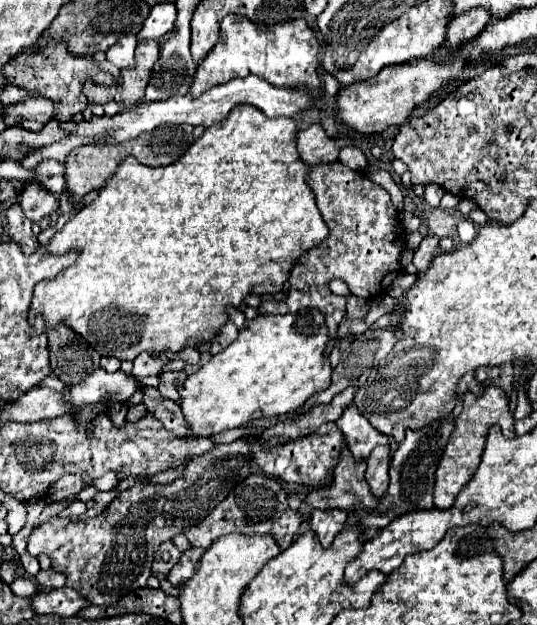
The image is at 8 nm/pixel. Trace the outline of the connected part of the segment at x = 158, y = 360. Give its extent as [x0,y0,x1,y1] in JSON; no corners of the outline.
[134,352,168,376]

